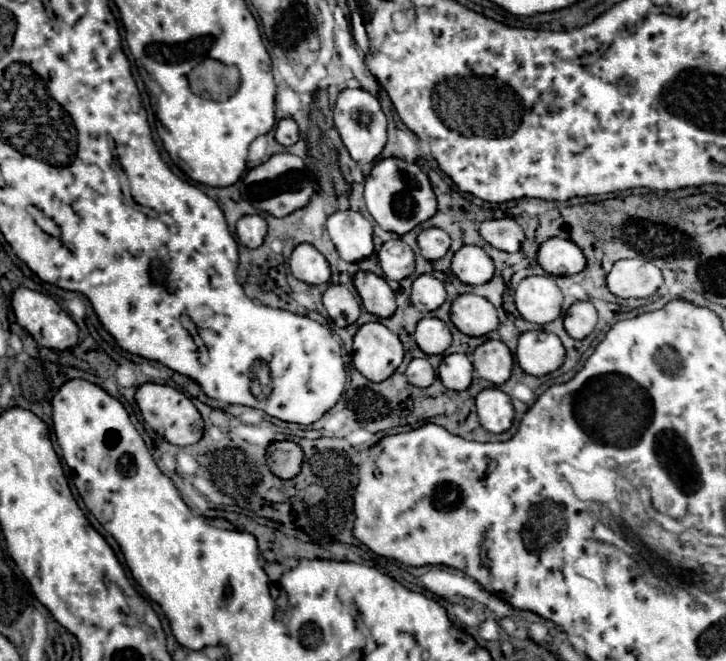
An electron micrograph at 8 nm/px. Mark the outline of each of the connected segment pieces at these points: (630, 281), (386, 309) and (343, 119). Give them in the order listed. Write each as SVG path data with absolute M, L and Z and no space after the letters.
M619 260L607 276L609 290L619 298L649 298L663 284L661 270L649 260Z
M357 272L355 288L367 312L375 314L377 318L389 318L395 314L395 294L383 278L375 276L373 272Z
M359 88L343 90L339 94L335 110L333 110L333 122L335 122L335 128L353 160L373 162L381 154L381 150L387 142L387 118L375 96L371 96L365 90L359 90Z

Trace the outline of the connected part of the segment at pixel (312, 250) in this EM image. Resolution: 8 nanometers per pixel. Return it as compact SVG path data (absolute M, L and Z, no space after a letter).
M299 244L291 254L289 266L293 276L307 284L327 284L331 278L327 258L311 244Z

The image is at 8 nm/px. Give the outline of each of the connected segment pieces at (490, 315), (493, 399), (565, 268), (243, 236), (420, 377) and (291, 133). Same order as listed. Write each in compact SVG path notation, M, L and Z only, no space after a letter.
M463 294L453 302L451 322L467 336L485 336L499 326L495 306L477 294Z
M485 388L477 396L477 416L485 430L493 434L507 432L513 424L513 404L511 398L499 388Z
M551 238L541 244L537 260L551 276L573 276L585 270L587 258L583 250L565 238Z
M259 214L243 216L237 222L237 236L247 248L259 248L267 236L267 222Z
M413 358L409 362L409 366L407 366L405 376L417 388L427 388L427 386L431 386L435 382L435 370L427 362L427 358Z
M283 118L281 122L277 122L275 128L275 138L279 144L283 146L291 146L299 140L299 130L297 130L297 122L293 118Z

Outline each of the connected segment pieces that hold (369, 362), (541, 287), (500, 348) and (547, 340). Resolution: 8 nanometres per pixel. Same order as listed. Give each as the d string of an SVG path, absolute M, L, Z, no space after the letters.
M369 322L353 338L353 364L371 382L387 380L403 362L405 350L397 334L381 322Z
M529 276L515 292L519 314L533 324L549 324L561 316L563 294L551 276Z
M487 340L475 348L473 366L479 378L501 386L509 380L513 370L513 354L501 340Z
M531 330L521 334L515 354L519 366L533 376L555 372L565 360L565 348L559 336L545 330Z

